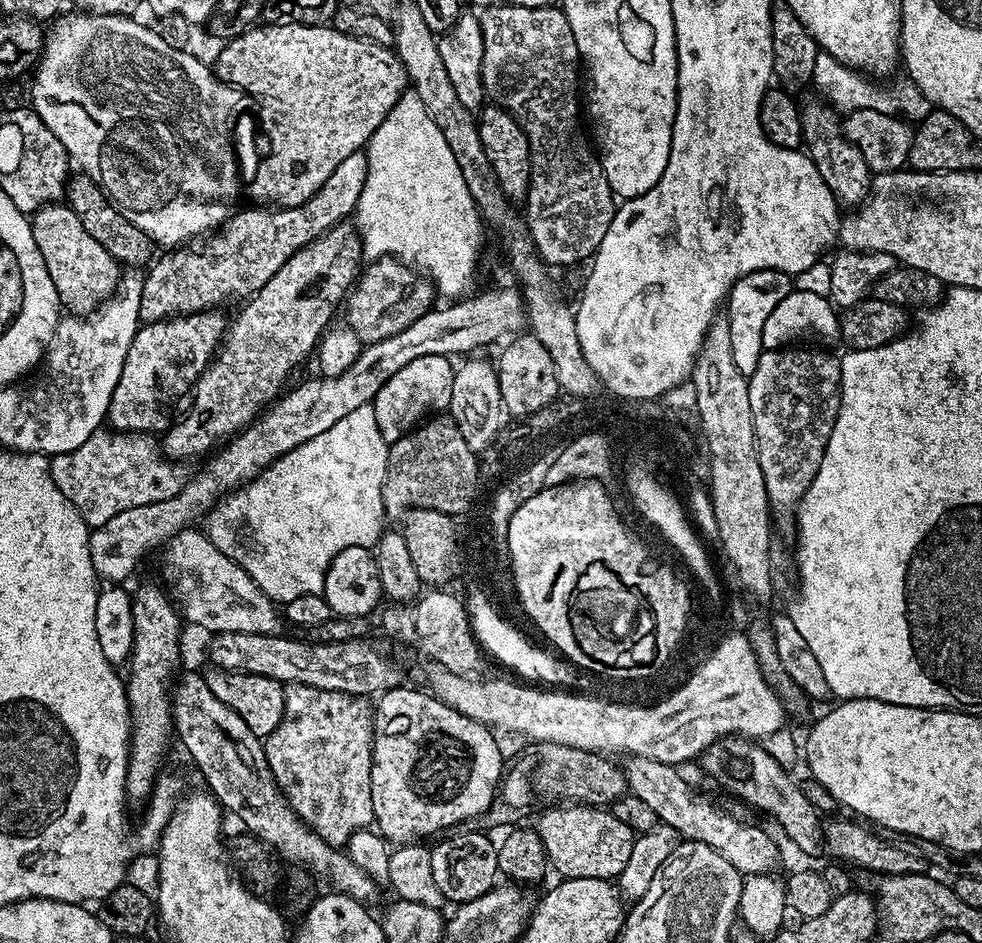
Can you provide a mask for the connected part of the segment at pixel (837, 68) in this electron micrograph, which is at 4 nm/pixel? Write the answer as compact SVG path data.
M821 50L818 58L814 58L814 74L810 81L811 87L816 87L820 91L817 92L819 99L823 100L825 104L829 104L836 112L847 114L858 110L878 110L878 114L890 114L891 116L907 118L912 122L919 122L925 120L929 112L933 111L934 105L916 89L911 80L901 78L897 84L884 83L888 82L877 82L875 79L869 78L865 73L857 72L855 68L838 62L838 58L834 58L829 52Z

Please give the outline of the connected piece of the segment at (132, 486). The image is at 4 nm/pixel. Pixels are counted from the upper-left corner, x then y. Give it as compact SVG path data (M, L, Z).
M101 430L90 434L73 452L51 457L54 482L92 528L102 527L122 510L166 502L166 498L174 498L188 484L189 473L184 473L179 463L140 453L132 440L135 439L123 430Z

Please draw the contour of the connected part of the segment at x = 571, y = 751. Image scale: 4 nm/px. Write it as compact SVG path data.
M531 741L520 756L507 767L498 789L500 808L514 814L524 804L524 797L533 789L540 797L556 802L571 802L606 806L615 803L627 793L623 769L603 753L579 750L562 743Z

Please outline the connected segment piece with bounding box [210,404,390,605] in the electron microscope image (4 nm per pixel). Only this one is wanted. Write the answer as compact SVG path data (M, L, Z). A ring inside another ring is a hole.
M372 405L358 406L358 410L346 414L342 422L334 422L326 434L318 434L318 438L290 450L285 456L279 456L271 468L259 472L243 485L242 490L225 495L210 516L210 535L214 546L242 566L242 570L250 574L253 582L273 602L286 605L306 594L321 595L326 570L333 558L346 546L372 548L385 531L382 486L386 478L389 447L389 441L384 440L378 430Z

